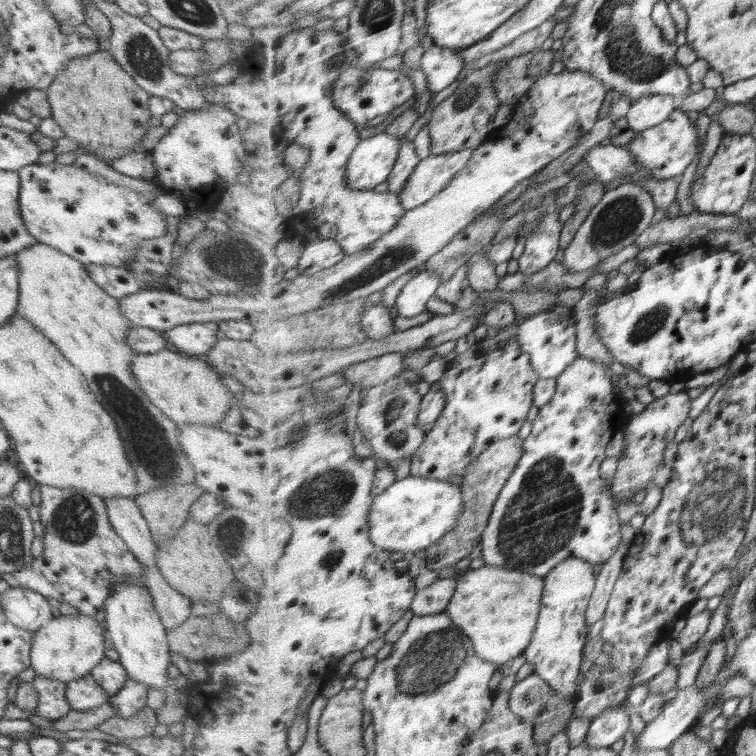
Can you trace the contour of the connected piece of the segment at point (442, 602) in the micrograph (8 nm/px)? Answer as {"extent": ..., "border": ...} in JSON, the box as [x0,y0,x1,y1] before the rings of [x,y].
{"extent":[413,578,458,616],"border":[[[456,578],[439,579],[430,587],[419,590],[413,604],[413,612],[418,616],[440,614],[449,607],[458,589]]]}

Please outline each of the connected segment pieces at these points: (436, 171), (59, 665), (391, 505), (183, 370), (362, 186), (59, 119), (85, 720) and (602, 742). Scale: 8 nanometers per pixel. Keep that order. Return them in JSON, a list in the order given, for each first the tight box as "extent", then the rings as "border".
[{"extent":[400,149,474,211],"border":[[[464,149],[426,157],[400,194],[403,205],[409,211],[440,194],[470,164],[474,153],[474,149]]]},{"extent":[30,613,105,684],"border":[[[84,613],[55,615],[38,630],[32,640],[30,662],[37,675],[68,684],[91,674],[91,670],[105,658],[105,630],[93,617]]]},{"extent":[370,474,466,552],"border":[[[410,474],[375,497],[370,509],[370,538],[378,549],[425,552],[454,531],[465,509],[466,497],[460,485]]]},{"extent":[129,347,235,426],"border":[[[168,347],[150,354],[135,353],[130,356],[129,365],[150,402],[175,424],[218,426],[235,400],[235,394],[222,383],[222,377],[203,357],[193,357]]]},{"extent":[346,132,403,192],"border":[[[388,132],[364,139],[352,155],[346,180],[358,191],[372,192],[394,173],[403,138]]]},{"extent":[45,50,152,164],"border":[[[98,50],[90,56],[82,56],[78,60],[70,60],[66,68],[54,77],[50,87],[45,90],[51,108],[51,117],[60,125],[65,136],[82,144],[88,153],[93,154],[107,164],[130,154],[132,148],[149,130],[147,121],[152,117],[149,111],[150,94],[136,85],[133,76],[128,75],[109,52]]]},{"extent":[53,700,115,732],"border":[[[109,700],[99,707],[90,710],[77,711],[70,709],[66,716],[53,721],[53,730],[56,730],[56,732],[66,732],[67,730],[97,728],[103,720],[115,714],[115,708],[110,704]]]},{"extent":[586,705,634,748],"border":[[[619,705],[609,708],[593,719],[586,743],[591,748],[604,748],[605,746],[611,747],[619,740],[622,740],[630,730],[630,713],[628,713],[628,710],[631,713],[634,711]]]}]

